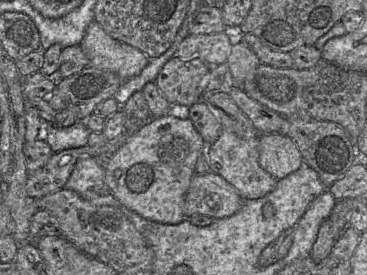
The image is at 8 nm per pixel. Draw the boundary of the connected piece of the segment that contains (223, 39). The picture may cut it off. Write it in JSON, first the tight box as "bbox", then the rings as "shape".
{"bbox":[173,31,231,65],"shape":[[[224,31],[214,34],[190,34],[181,41],[173,56],[182,59],[199,58],[208,65],[219,65],[227,61],[231,45]]]}

